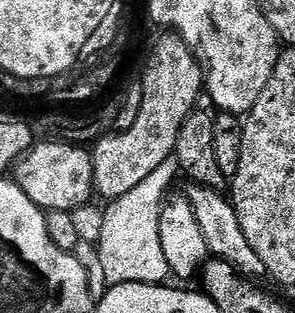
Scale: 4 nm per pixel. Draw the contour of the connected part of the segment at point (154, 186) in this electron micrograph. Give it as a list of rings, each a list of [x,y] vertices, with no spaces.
[[[173,154],[164,160],[155,171],[136,184],[132,192],[113,199],[103,213],[103,230],[96,243],[98,266],[107,287],[120,284],[144,284],[157,286],[171,277],[168,260],[160,248],[160,212],[167,201],[170,184],[179,177],[179,158]]]

